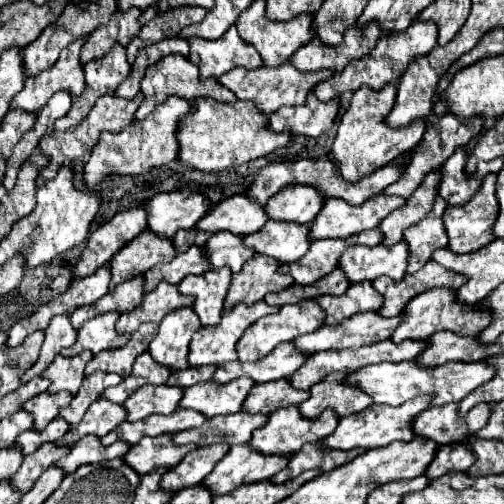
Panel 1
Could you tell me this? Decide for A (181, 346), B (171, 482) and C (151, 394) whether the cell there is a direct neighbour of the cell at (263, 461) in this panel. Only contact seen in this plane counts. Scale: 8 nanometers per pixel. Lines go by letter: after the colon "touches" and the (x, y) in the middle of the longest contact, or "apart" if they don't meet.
A: apart
B: touches (215, 465)
C: apart

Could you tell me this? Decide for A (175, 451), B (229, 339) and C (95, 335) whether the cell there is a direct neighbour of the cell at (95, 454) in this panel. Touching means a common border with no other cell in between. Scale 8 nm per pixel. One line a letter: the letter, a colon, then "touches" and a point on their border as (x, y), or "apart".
A: touches (127, 451)
B: apart
C: apart

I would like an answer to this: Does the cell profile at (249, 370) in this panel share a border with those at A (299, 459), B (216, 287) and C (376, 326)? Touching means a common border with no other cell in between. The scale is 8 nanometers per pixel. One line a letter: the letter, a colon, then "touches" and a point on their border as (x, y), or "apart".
A: apart
B: apart
C: touches (298, 349)

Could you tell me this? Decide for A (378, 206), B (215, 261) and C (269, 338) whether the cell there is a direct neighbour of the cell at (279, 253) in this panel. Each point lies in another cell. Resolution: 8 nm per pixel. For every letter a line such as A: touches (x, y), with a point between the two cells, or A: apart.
A: touches (307, 234)
B: touches (247, 246)
C: apart

